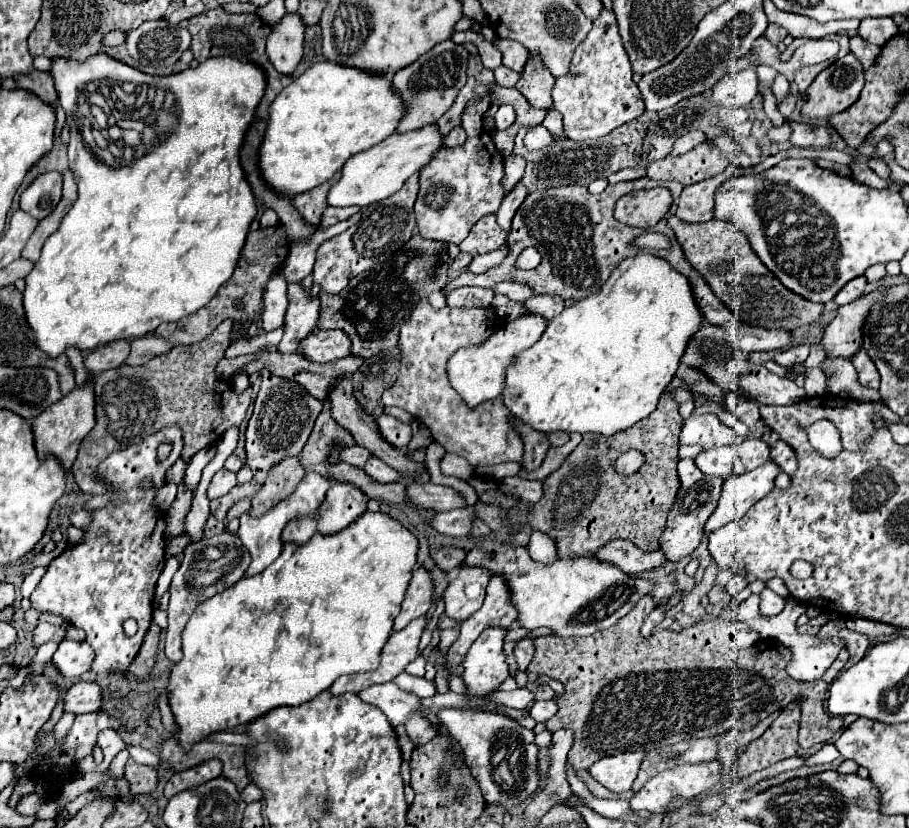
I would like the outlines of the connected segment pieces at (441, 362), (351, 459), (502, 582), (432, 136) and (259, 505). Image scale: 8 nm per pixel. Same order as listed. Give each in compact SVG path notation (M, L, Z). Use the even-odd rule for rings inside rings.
M427 299L415 307L411 317L401 327L401 369L395 385L383 393L383 405L397 405L409 411L419 423L431 429L433 439L445 447L447 453L455 453L467 459L473 467L497 465L503 461L521 461L523 441L515 427L515 417L507 411L503 399L483 401L469 409L449 383L447 361L449 357L473 343L489 339L499 329L499 317L493 309L445 307L435 311Z
M353 445L353 447L345 447L341 453L339 453L339 459L349 463L349 465L355 465L355 467L363 467L365 465L365 459L369 459L369 451L361 445Z
M497 573L491 577L487 585L485 603L477 613L463 621L459 629L459 639L451 645L447 653L447 665L461 665L471 643L481 635L487 627L509 627L517 619L519 611L511 601L511 589L505 575Z
M431 123L427 127L415 129L415 131L407 131L407 133L393 133L387 139L383 139L381 143L377 143L371 149L365 149L357 155L353 155L341 173L341 179L331 187L327 201L333 207L349 207L349 205L371 205L377 201L387 199L389 195L397 193L401 189L401 185L417 171L421 171L427 163L431 163L431 159L435 157L437 151L445 149L443 143L445 135L439 131L437 123Z
M285 457L283 461L273 465L261 489L255 493L255 497L251 497L251 515L265 513L273 503L289 495L289 491L297 487L303 475L305 467L299 463L299 457Z

